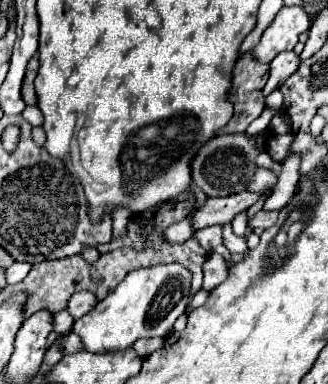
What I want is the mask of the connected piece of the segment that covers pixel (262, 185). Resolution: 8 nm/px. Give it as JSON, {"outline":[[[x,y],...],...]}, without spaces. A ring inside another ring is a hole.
{"outline":[[[258,168],[255,176],[251,178],[251,184],[247,184],[247,190],[249,192],[263,192],[267,186],[271,186],[275,182],[277,182],[277,176],[271,170]]]}

